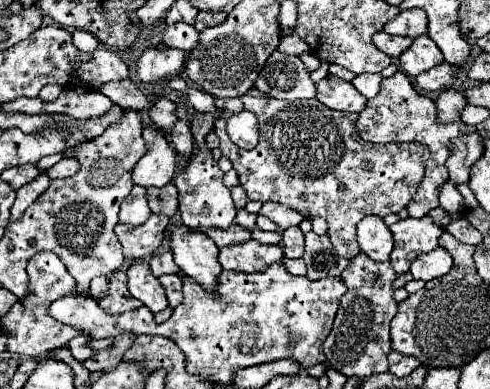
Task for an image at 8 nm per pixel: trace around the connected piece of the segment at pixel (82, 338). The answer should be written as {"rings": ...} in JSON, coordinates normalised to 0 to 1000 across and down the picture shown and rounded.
{"rings":[[[159,861],[159,866],[151,866],[143,882],[139,882],[139,897],[143,897],[143,907],[151,913],[151,923],[155,928],[176,928],[184,913],[192,913],[192,902],[188,897],[180,897],[180,861]]]}

